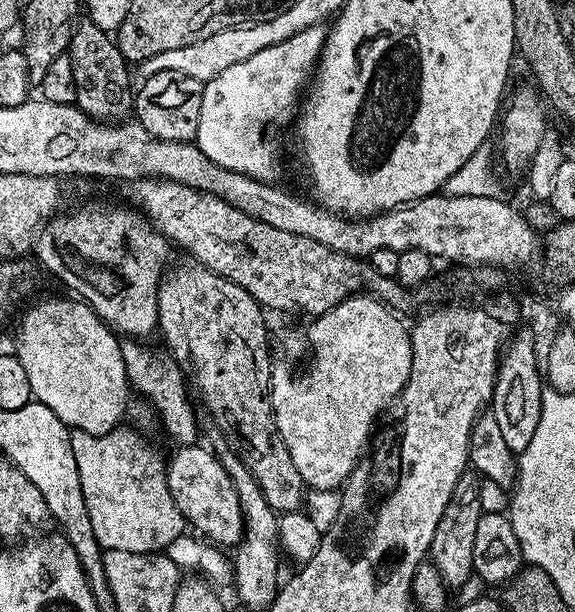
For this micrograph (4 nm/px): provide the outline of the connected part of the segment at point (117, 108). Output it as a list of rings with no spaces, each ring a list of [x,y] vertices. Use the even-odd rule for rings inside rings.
[[[87,18],[75,21],[72,38],[68,44],[66,55],[74,66],[74,86],[76,87],[76,107],[80,108],[93,120],[120,122],[124,116],[133,111],[134,92],[128,89],[129,61],[120,53],[115,39],[104,32]]]

